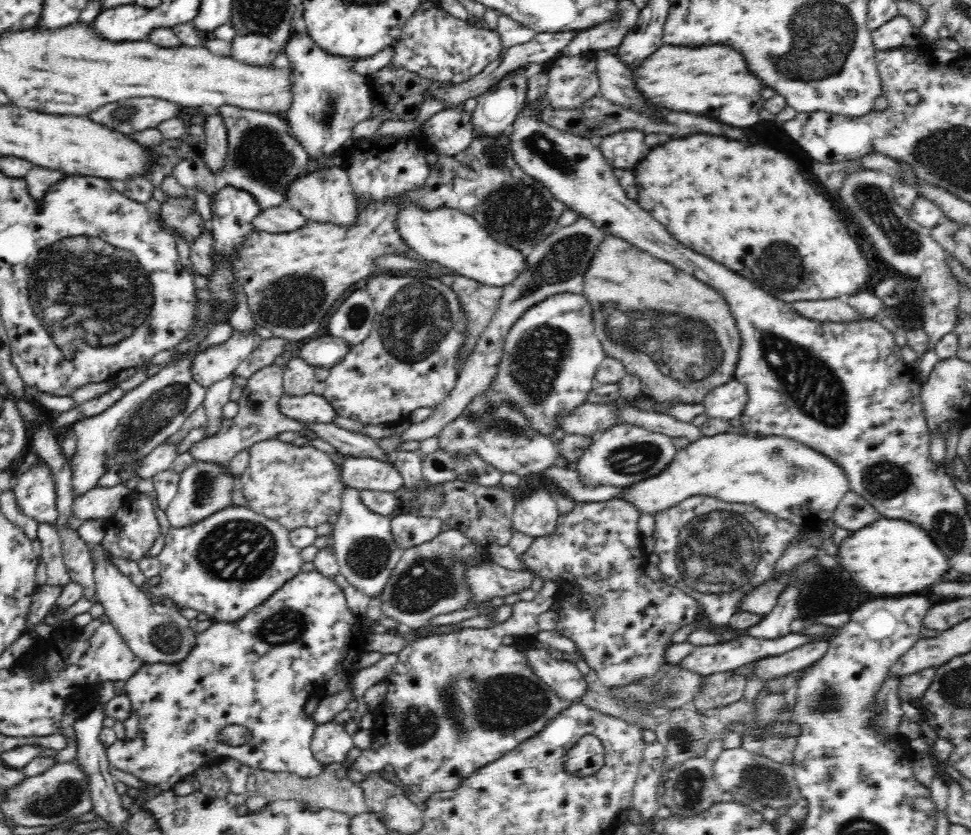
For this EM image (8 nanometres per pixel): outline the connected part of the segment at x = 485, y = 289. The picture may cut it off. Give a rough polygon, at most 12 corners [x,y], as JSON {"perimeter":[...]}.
{"perimeter":[[457,274],[451,287],[466,319],[461,370],[496,314],[503,289]]}

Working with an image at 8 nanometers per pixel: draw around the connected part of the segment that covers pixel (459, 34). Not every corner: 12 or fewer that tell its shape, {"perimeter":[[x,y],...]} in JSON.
{"perimeter":[[418,6],[389,67],[470,80],[502,52],[497,30]]}

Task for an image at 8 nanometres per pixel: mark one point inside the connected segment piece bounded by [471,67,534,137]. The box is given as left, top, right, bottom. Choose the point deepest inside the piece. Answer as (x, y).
(494, 115)

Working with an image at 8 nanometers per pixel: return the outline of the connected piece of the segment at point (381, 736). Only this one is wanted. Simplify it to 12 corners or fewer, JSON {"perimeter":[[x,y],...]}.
{"perimeter":[[557,582],[494,628],[431,634],[386,679],[372,746],[411,801],[456,790],[571,702],[510,635]]}

